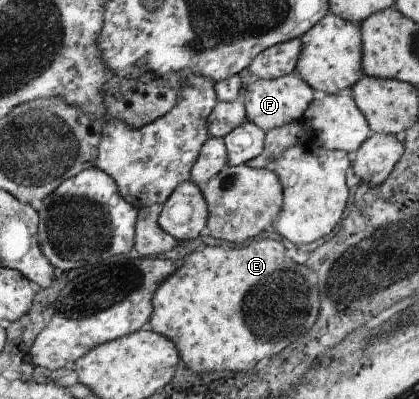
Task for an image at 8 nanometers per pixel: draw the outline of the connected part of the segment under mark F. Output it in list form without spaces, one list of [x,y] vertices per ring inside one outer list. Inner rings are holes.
[[[297,70],[288,76],[271,81],[256,79],[253,83],[247,84],[245,89],[243,102],[244,106],[247,106],[247,118],[265,131],[301,121],[315,100],[314,89]]]

